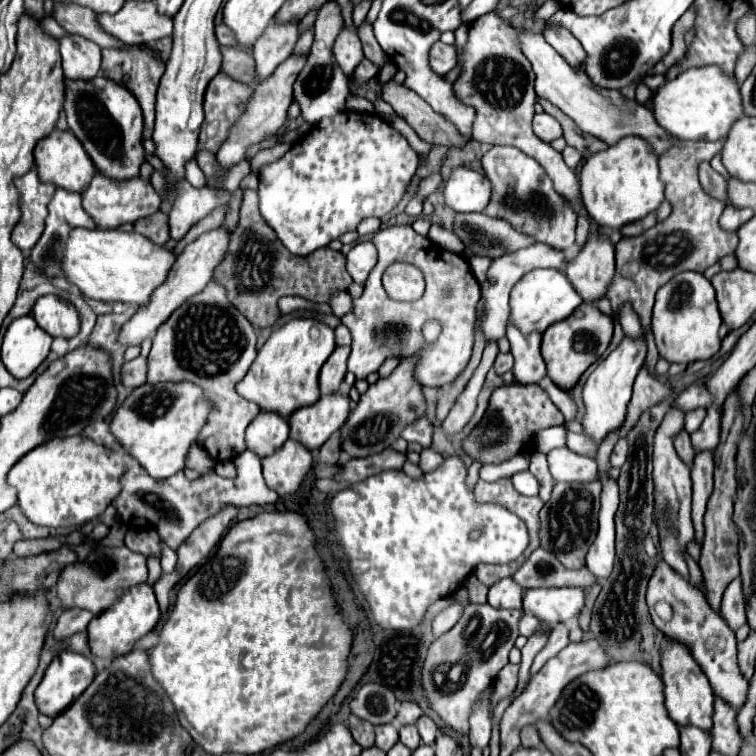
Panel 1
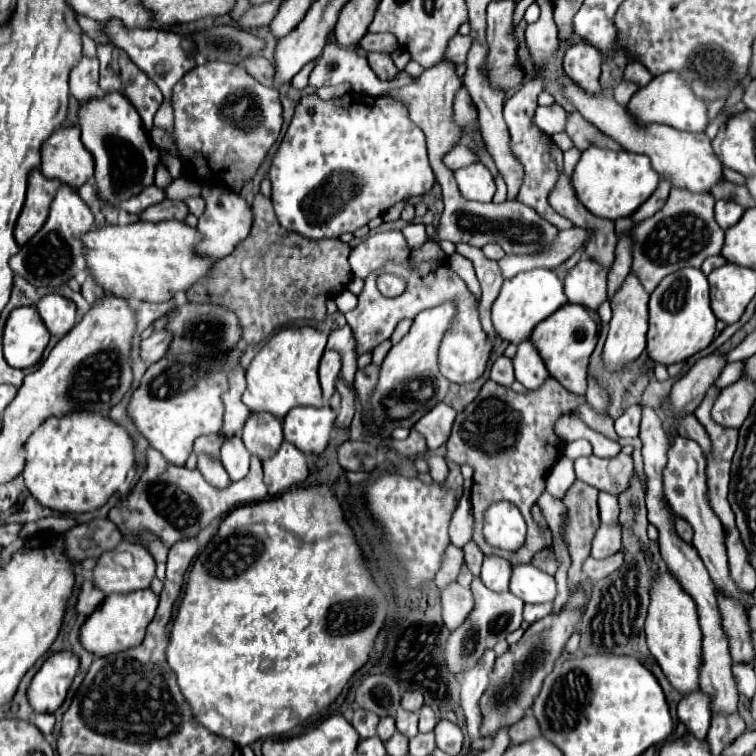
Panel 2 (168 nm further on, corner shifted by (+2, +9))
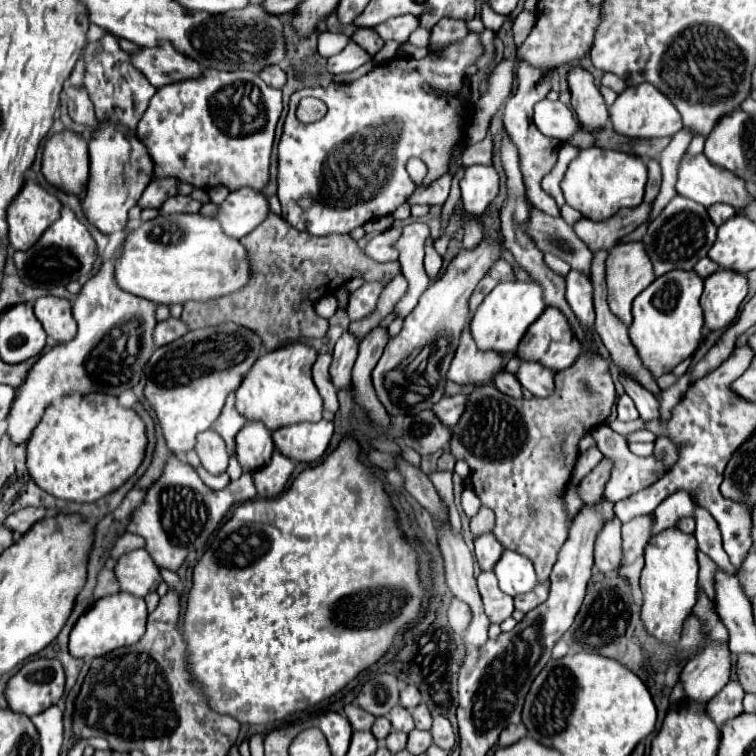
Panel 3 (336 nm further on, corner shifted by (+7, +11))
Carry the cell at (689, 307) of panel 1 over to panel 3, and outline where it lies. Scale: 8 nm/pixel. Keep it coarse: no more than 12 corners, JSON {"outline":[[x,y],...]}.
{"outline":[[669,271],[633,301],[633,341],[653,379],[699,347],[703,279]]}

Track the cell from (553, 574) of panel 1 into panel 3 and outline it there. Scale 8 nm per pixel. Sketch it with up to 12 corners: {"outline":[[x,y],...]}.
{"outline":[[653,515],[623,525],[623,567],[631,565],[651,539]]}

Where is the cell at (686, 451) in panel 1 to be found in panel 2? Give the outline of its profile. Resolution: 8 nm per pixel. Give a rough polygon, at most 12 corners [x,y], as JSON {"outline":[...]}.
{"outline":[[692,439],[668,449],[664,487],[674,515],[694,529],[692,545],[728,595],[722,523],[710,507],[706,457]]}

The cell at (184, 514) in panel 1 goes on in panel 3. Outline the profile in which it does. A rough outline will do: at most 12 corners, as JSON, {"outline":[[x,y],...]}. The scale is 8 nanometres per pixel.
{"outline":[[171,455],[127,531],[177,571],[233,505],[255,499],[251,473],[221,491]]}

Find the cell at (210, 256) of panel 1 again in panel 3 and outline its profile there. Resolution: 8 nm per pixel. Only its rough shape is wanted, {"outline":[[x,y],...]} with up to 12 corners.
{"outline":[[251,187],[229,193],[215,217],[229,237],[261,225],[267,197]]}

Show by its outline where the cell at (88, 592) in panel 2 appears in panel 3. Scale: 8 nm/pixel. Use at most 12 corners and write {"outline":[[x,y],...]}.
{"outline":[[111,569],[99,573],[95,597],[119,593],[117,577]]}

